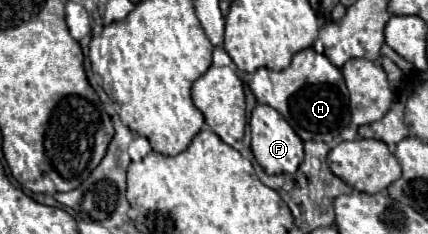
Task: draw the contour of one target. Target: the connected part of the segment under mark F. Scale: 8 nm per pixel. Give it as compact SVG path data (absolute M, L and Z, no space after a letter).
M256 104L250 116L250 132L252 132L252 152L258 160L258 164L268 172L268 174L292 174L298 170L304 150L302 150L302 140L296 136L292 126L268 104Z

